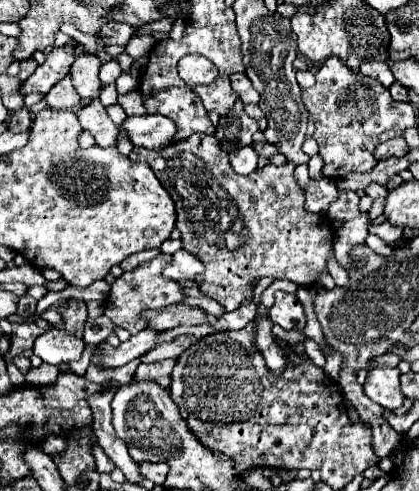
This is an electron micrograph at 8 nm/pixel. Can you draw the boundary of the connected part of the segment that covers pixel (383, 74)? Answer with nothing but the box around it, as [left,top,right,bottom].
[359,61,395,87]

